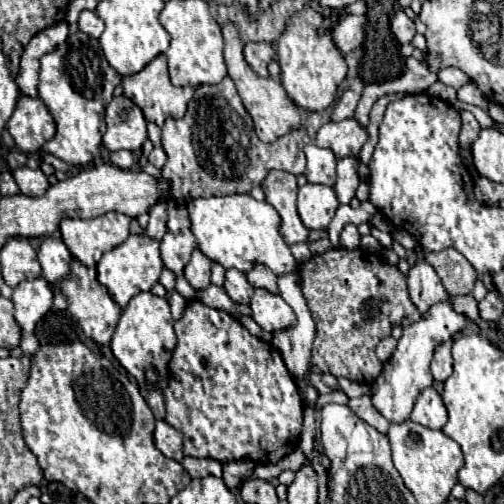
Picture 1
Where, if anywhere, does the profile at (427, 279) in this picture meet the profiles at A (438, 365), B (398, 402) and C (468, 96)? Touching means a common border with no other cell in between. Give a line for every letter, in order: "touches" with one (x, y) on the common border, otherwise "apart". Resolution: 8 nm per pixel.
A: apart
B: touches (435, 303)
C: apart

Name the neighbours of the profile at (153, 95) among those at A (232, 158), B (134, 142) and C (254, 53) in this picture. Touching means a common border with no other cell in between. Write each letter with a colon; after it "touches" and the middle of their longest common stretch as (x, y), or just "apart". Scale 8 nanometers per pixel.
A: touches (184, 112)
B: touches (137, 105)
C: apart

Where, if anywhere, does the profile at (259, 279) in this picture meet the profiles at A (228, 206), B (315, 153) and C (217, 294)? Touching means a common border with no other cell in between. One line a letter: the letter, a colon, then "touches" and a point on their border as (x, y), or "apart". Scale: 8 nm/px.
A: touches (264, 265)
B: apart
C: apart

